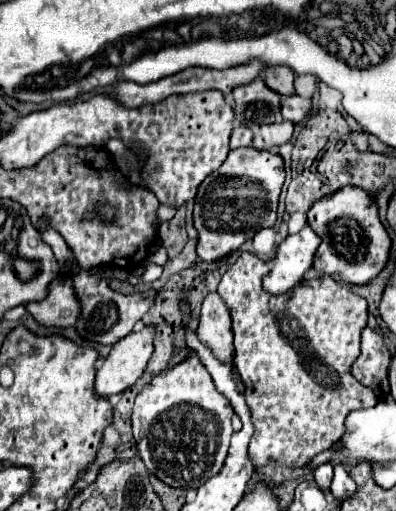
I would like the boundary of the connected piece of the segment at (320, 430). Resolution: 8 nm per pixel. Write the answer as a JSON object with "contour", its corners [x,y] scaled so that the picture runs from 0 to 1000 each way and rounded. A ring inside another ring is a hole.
{"contour":[[[606,495],[606,503],[596,507],[591,519],[581,519],[581,526],[561,538],[561,550],[551,558],[551,573],[556,581],[566,585],[566,593],[576,597],[581,605],[581,616],[586,616],[586,652],[591,652],[591,718],[601,722],[606,738],[611,738],[611,750],[616,750],[616,777],[621,777],[621,793],[631,800],[631,812],[636,812],[636,832],[641,832],[641,851],[631,859],[631,875],[626,875],[626,894],[641,910],[672,910],[682,902],[697,902],[707,910],[722,910],[722,914],[768,914],[793,890],[833,879],[843,871],[843,863],[859,863],[859,855],[869,851],[869,816],[894,804],[894,800],[924,800],[924,796],[939,796],[949,793],[949,769],[929,757],[919,757],[909,746],[899,746],[884,730],[884,718],[889,710],[899,706],[899,699],[909,695],[909,652],[914,644],[924,640],[924,628],[929,628],[929,597],[924,597],[924,585],[914,585],[909,577],[889,573],[879,562],[848,554],[838,542],[798,542],[798,546],[783,546],[773,554],[758,554],[747,558],[747,566],[717,573],[717,577],[687,577],[687,573],[672,573],[662,566],[662,546],[667,538],[677,534],[682,519],[662,507],[652,507],[646,499],[636,495]]]}

